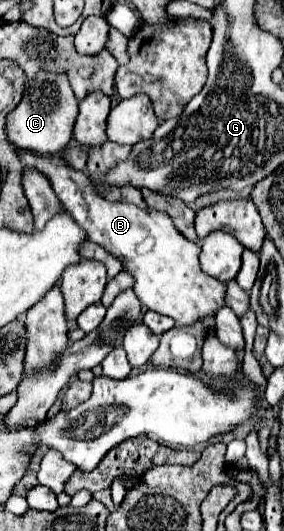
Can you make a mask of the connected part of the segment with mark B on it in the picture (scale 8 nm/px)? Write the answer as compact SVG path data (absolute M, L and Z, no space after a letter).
M53 183L53 187L63 207L71 211L75 223L87 231L87 239L107 249L123 263L123 269L133 275L133 291L145 309L175 319L175 325L191 325L205 315L215 315L217 309L223 307L225 285L201 271L197 259L199 245L179 235L169 215L151 207L141 209L125 201L109 203L95 191L95 187L69 189L69 185L63 183Z

